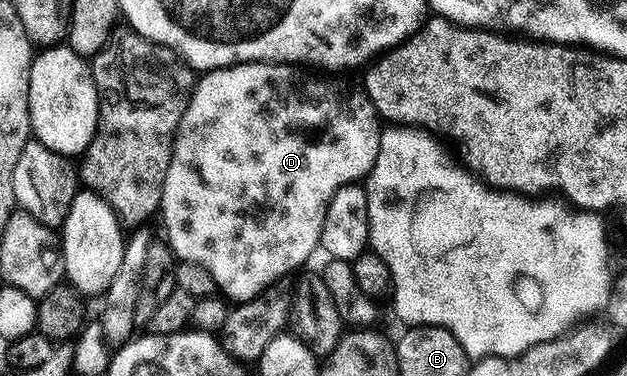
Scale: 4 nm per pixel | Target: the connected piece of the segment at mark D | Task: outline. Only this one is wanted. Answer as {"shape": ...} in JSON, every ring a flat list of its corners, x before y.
{"shape":[[233,64,227,68,203,71,197,77,190,105,174,136,172,162,168,166,168,178,164,178,160,217,166,226,165,243,178,260,194,261,204,266,212,274,223,297,234,302,256,298,263,290,286,278,289,272,296,271,314,251,319,251,320,230,324,230,324,214,328,210,328,202,332,202,332,194,336,194,340,186,365,181,370,175,380,150,382,130,378,111,366,97,365,91,361,87,353,88,345,84,342,78,327,78,292,64]]}

